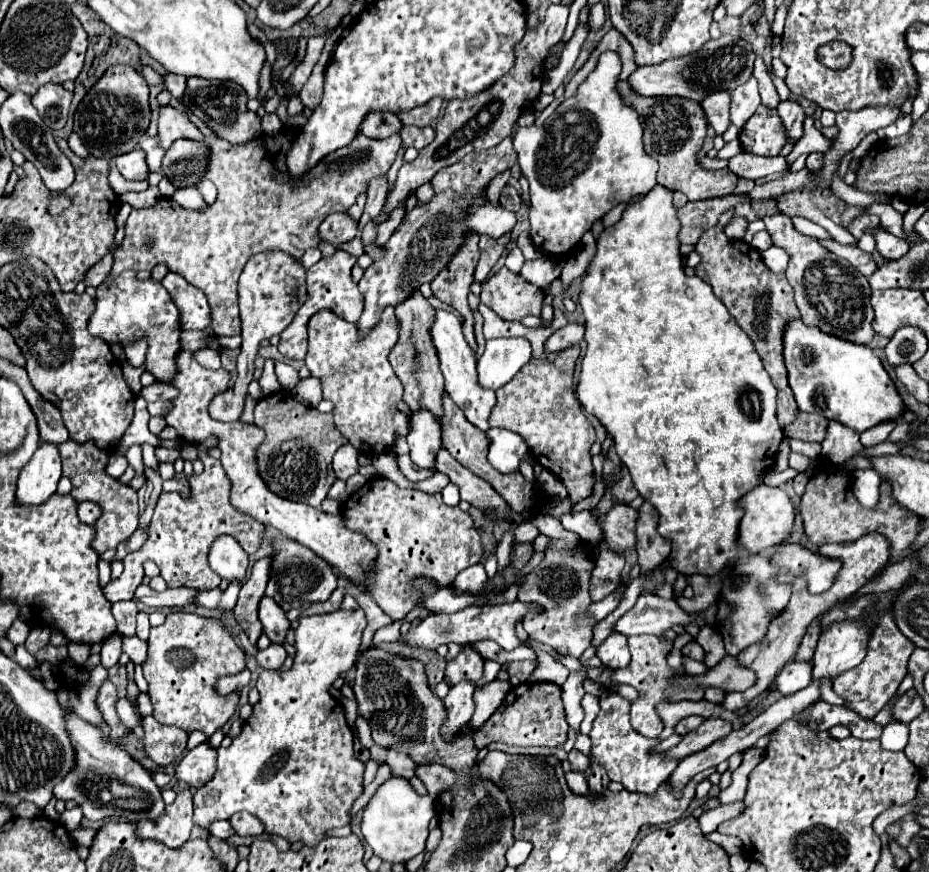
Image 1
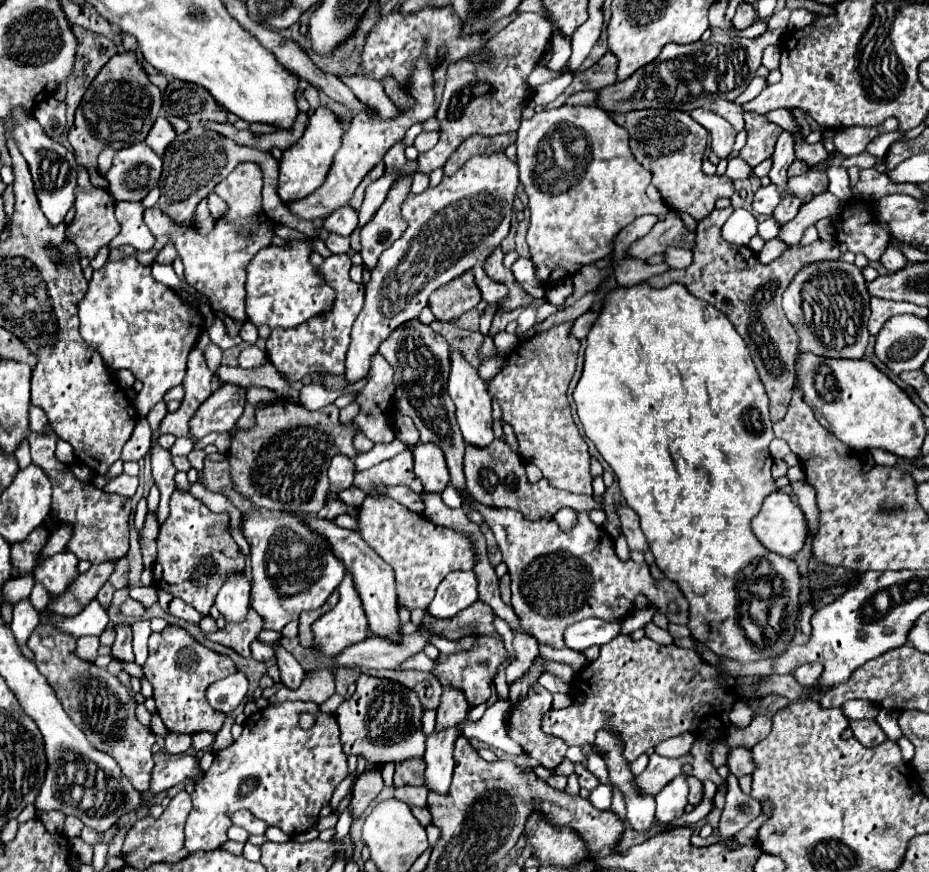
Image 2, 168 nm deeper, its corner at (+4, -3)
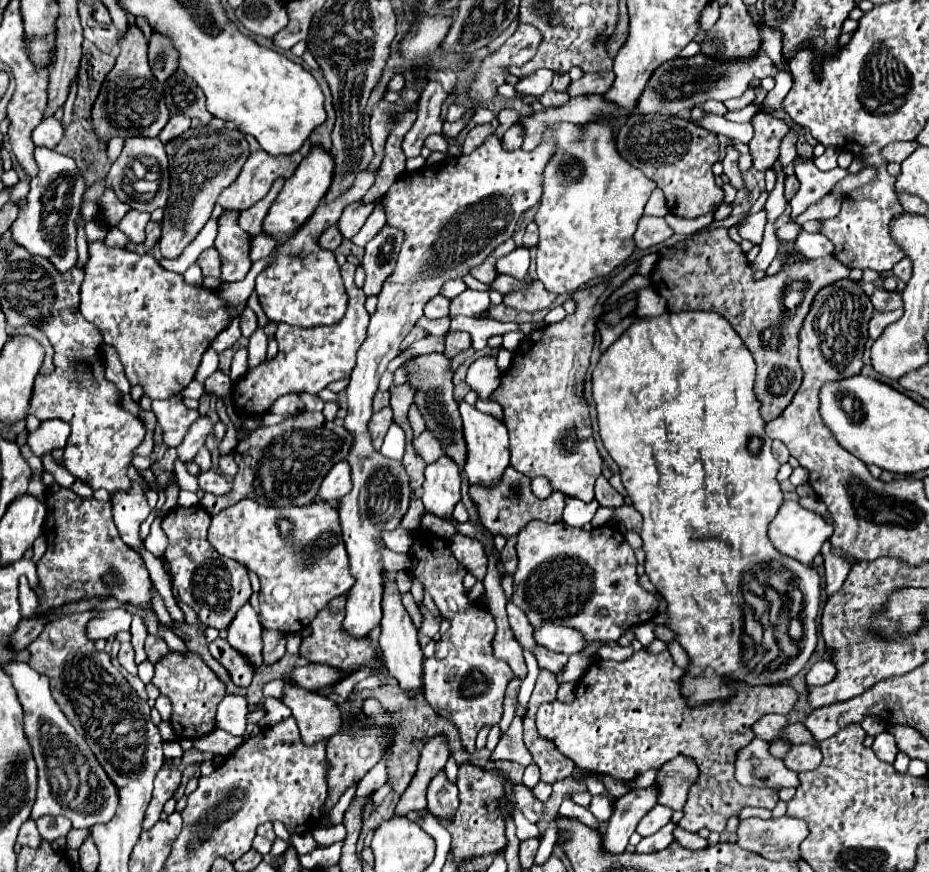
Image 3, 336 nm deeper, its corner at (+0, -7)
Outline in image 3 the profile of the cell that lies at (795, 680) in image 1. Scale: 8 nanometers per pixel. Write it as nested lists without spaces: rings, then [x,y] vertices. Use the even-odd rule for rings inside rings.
[[[820,660],[806,674],[806,682],[810,686],[824,686],[824,684],[832,682],[834,676],[836,676],[836,666],[830,660]]]

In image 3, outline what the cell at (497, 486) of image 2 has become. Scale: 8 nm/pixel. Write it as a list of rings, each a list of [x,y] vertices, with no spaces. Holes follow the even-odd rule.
[[[508,468],[504,472],[504,480],[488,492],[488,488],[470,488],[468,490],[470,500],[476,504],[476,512],[480,516],[480,524],[492,534],[492,536],[516,536],[530,520],[542,520],[542,522],[560,522],[562,520],[562,508],[564,508],[564,496],[560,492],[554,492],[548,500],[536,500],[530,490],[530,478],[516,472],[514,468]]]

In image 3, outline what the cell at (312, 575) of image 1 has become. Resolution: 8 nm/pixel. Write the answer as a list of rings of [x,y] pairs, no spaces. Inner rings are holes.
[[[240,500],[236,506],[230,506],[222,510],[218,516],[212,516],[208,540],[218,554],[240,562],[260,578],[262,626],[278,630],[282,634],[302,632],[332,598],[346,594],[354,584],[354,578],[348,568],[348,554],[344,548],[338,510],[334,502],[314,500],[306,506],[266,508],[260,506],[256,500]]]

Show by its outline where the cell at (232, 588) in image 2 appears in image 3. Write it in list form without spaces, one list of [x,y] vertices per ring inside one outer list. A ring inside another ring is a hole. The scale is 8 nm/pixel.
[[[244,604],[228,628],[228,644],[256,670],[262,666],[262,626],[250,604]]]

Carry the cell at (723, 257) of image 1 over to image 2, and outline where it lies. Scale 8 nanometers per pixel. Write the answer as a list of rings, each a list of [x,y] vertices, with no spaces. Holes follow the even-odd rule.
[[[732,206],[724,210],[714,210],[708,218],[698,222],[696,228],[696,246],[694,246],[694,262],[686,270],[670,270],[660,276],[652,276],[648,282],[654,288],[662,288],[670,282],[680,282],[700,300],[706,300],[720,312],[728,316],[734,324],[736,332],[744,338],[750,348],[752,360],[760,374],[762,384],[766,386],[770,398],[770,416],[772,422],[780,422],[788,410],[788,400],[794,390],[794,358],[800,344],[796,328],[788,322],[782,310],[782,292],[790,284],[792,276],[800,270],[800,264],[808,264],[810,260],[838,260],[840,250],[836,242],[816,240],[808,246],[790,246],[780,258],[770,264],[762,264],[756,254],[748,246],[732,246],[720,236],[722,224],[732,214]]]

